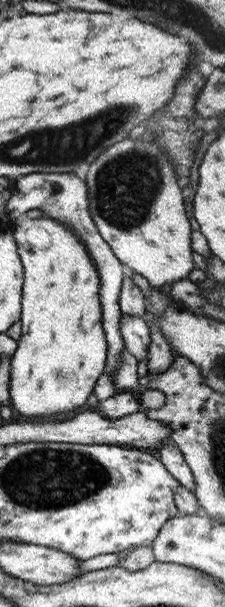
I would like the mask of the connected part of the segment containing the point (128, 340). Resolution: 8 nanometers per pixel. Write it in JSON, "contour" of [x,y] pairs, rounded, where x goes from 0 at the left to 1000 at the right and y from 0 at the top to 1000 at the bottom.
{"contour":[[[538,519],[529,542],[551,575],[613,596],[653,595],[649,582],[667,555],[653,534],[636,524]]]}

